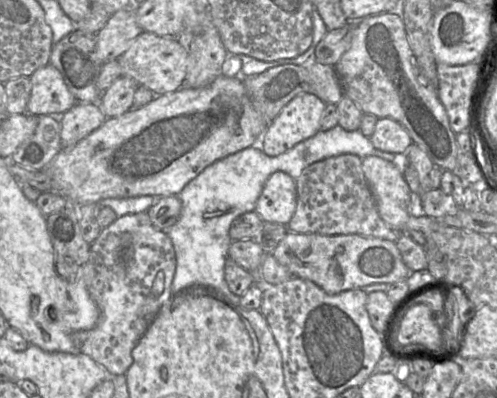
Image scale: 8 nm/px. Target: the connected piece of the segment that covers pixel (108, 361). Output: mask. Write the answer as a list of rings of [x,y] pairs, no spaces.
[[[147,212],[117,217],[113,223],[102,229],[90,245],[89,259],[84,264],[86,287],[100,311],[100,316],[94,328],[72,333],[72,341],[80,353],[104,367],[110,376],[125,374],[133,363],[132,350],[161,307],[172,296],[171,285],[175,269],[176,256],[171,239],[166,231],[153,226]]]

